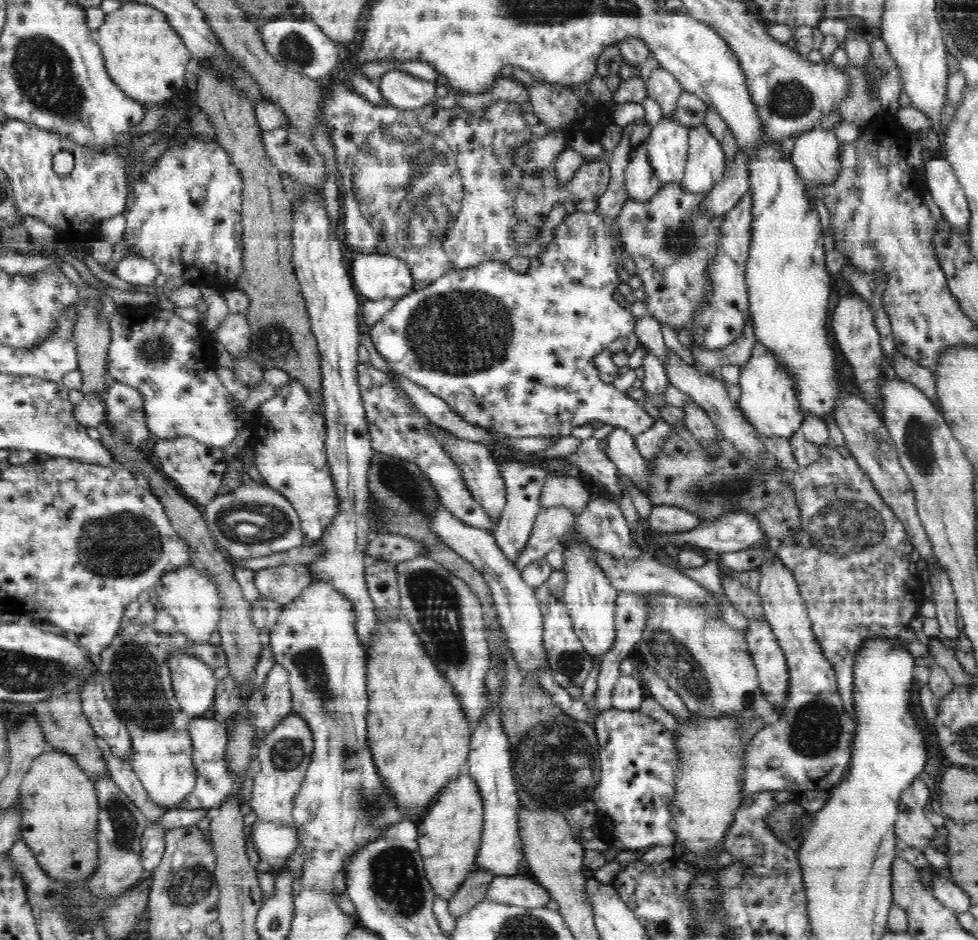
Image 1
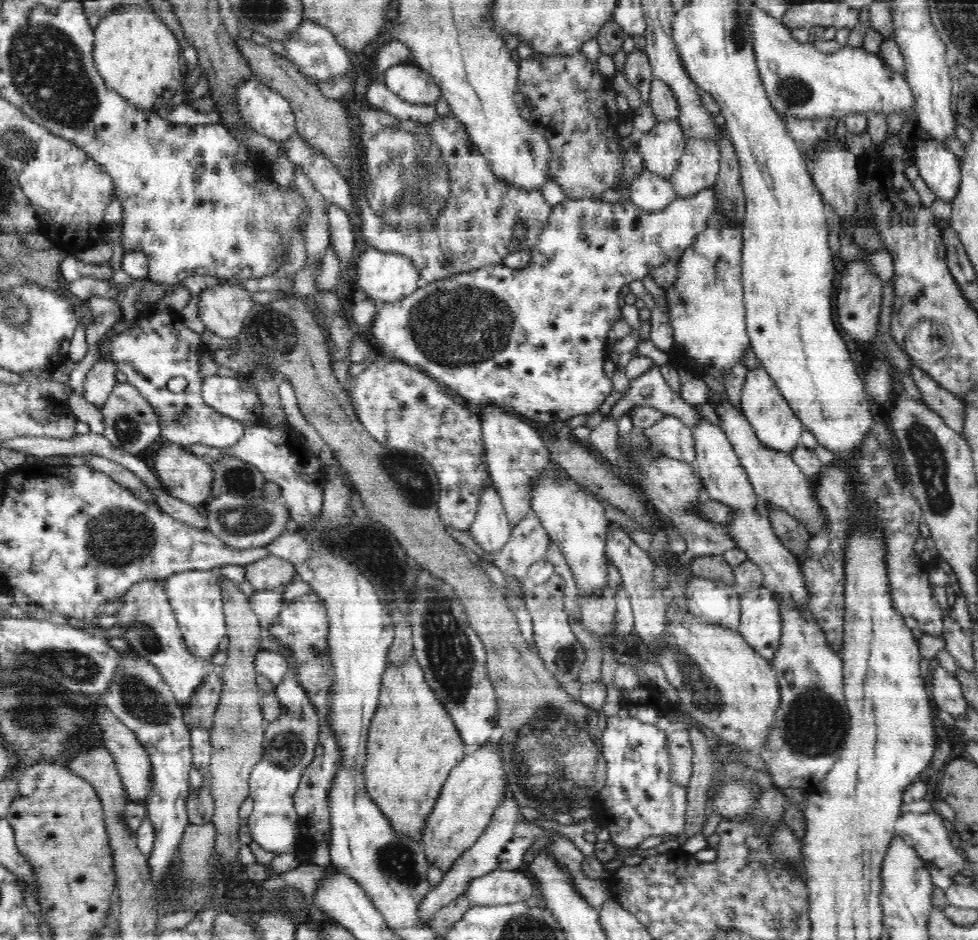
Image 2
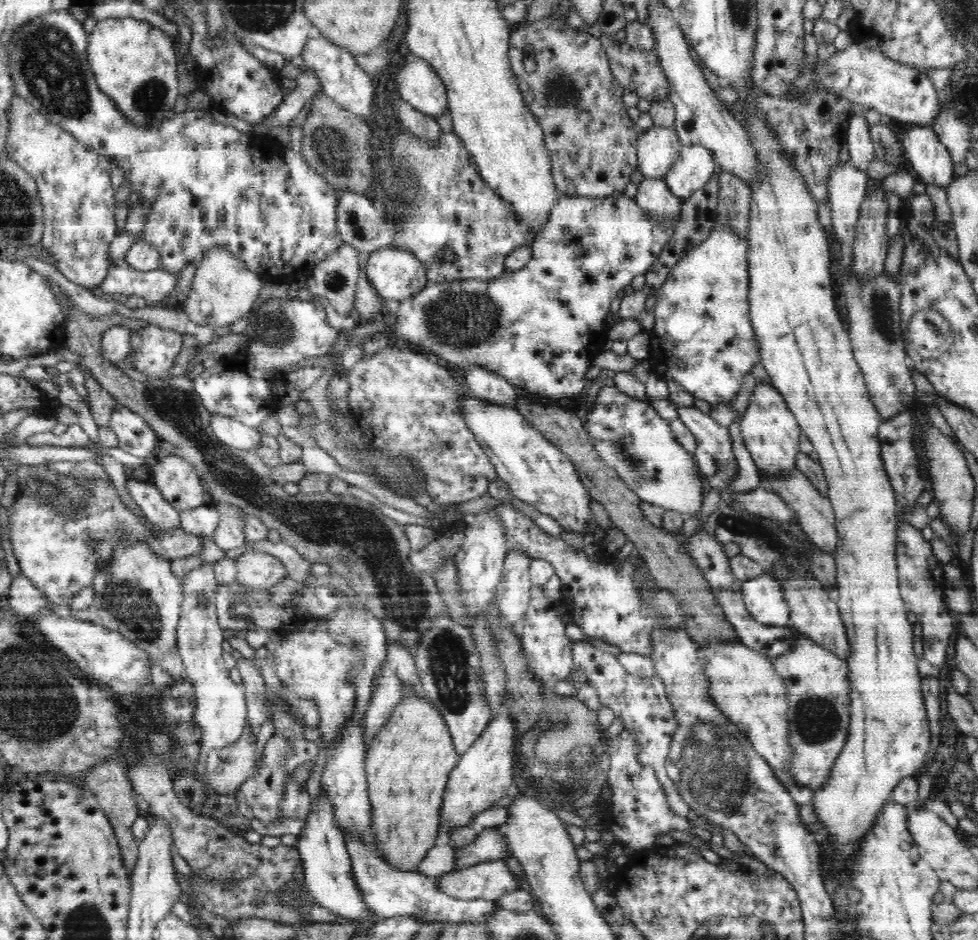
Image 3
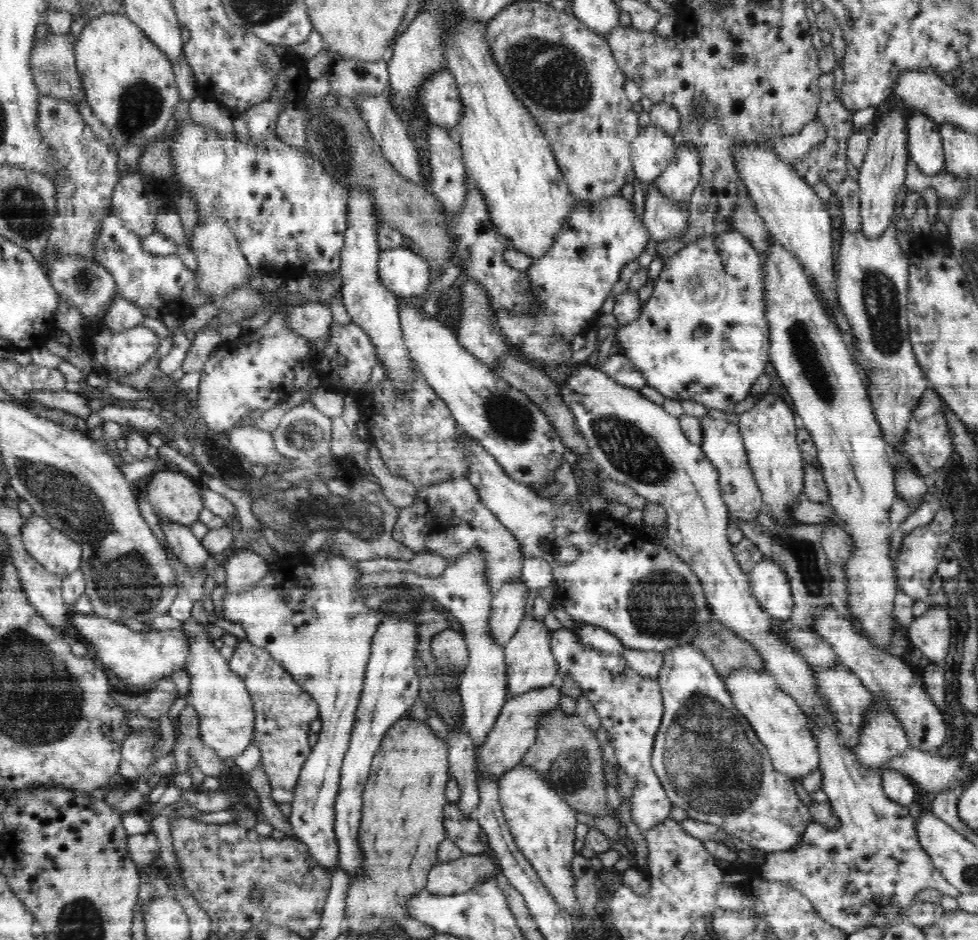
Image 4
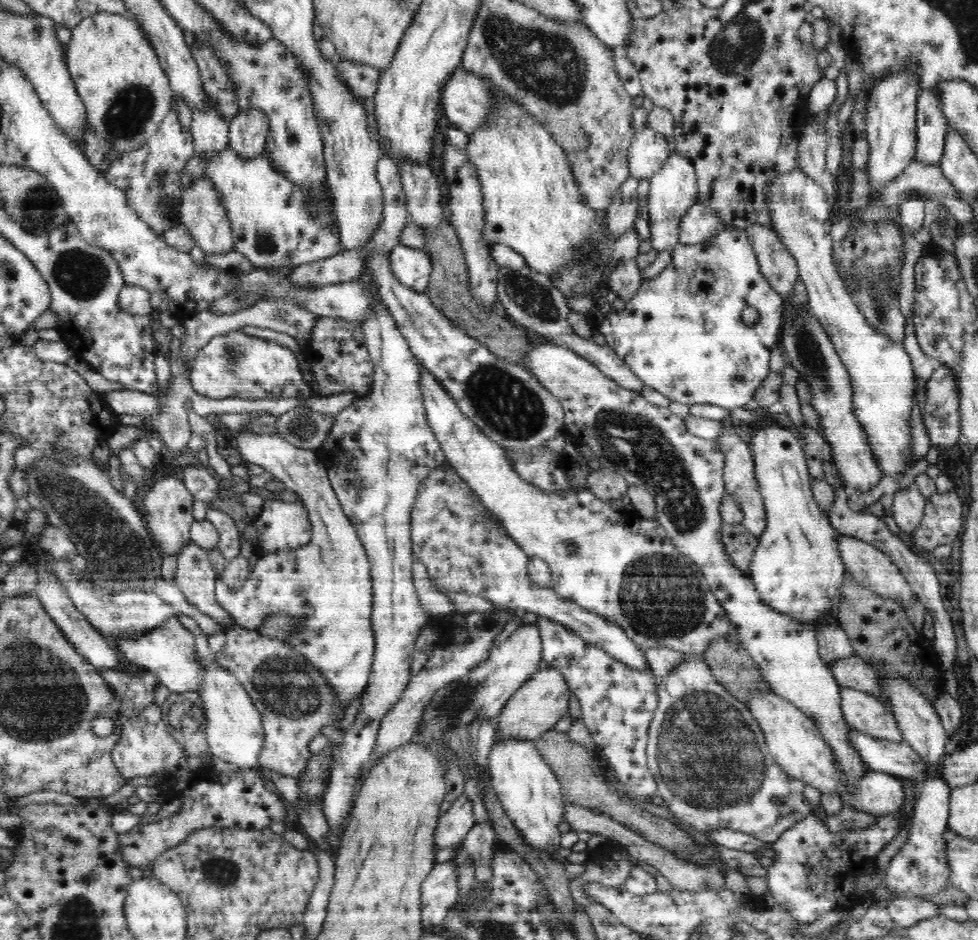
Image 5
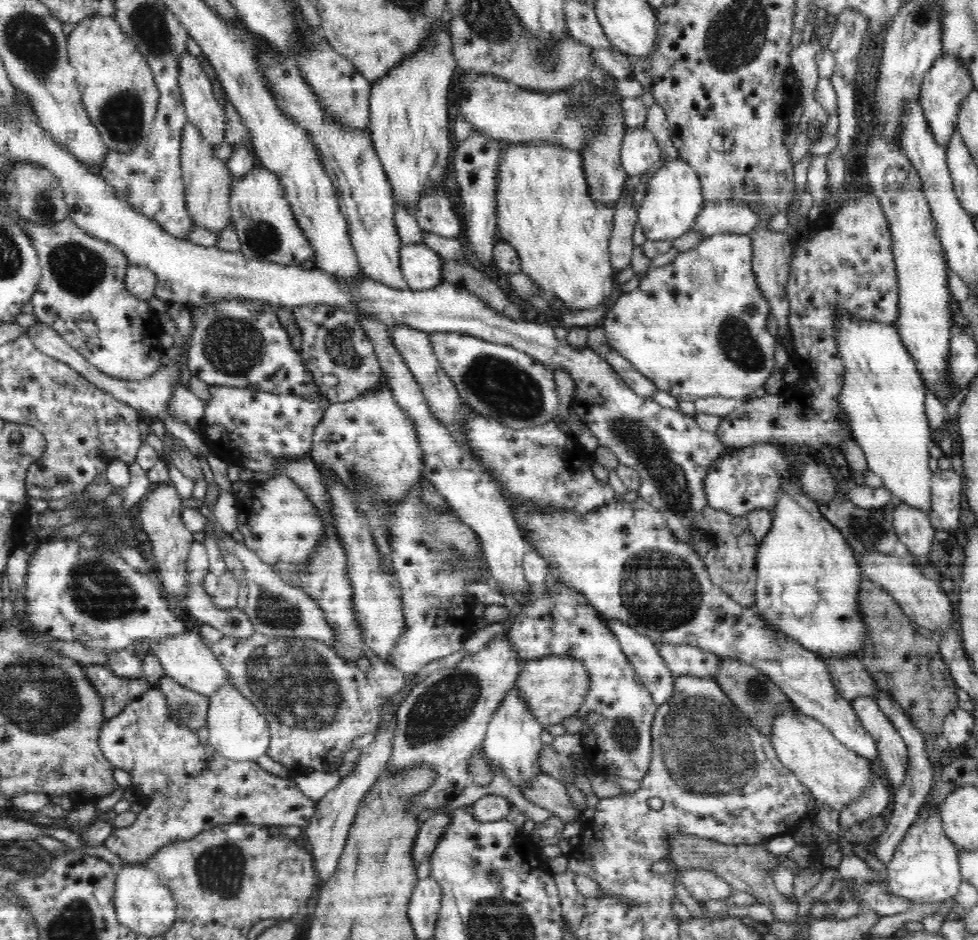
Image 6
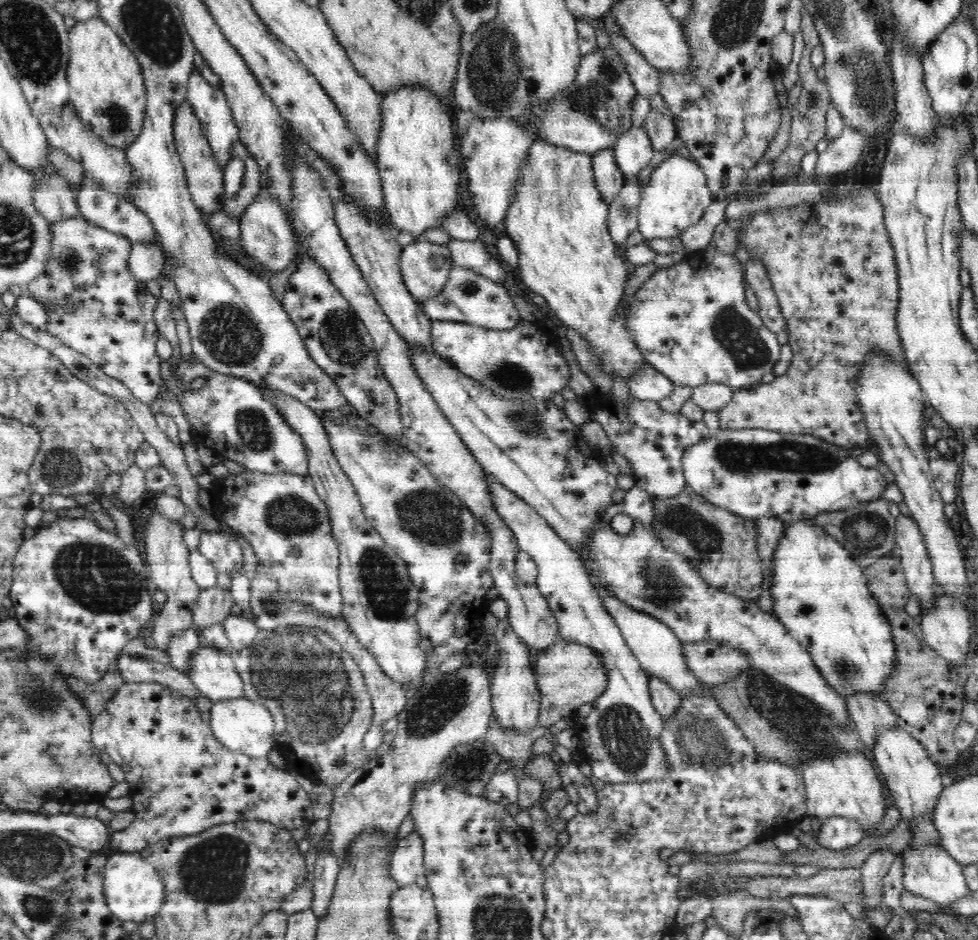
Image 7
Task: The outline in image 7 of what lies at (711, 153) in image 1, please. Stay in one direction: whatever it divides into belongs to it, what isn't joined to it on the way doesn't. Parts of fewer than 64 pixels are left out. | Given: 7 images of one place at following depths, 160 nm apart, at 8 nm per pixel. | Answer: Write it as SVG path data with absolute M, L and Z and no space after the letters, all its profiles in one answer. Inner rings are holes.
M672 155L654 170L650 182L643 188L638 205L637 231L644 240L680 237L684 230L703 217L712 201L712 193L700 166L692 159Z

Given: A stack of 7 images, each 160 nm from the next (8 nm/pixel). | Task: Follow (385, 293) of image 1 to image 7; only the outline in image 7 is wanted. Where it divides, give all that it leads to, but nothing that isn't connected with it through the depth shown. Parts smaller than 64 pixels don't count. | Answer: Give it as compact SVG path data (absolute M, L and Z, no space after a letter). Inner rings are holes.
M405 240L400 270L408 292L417 302L436 296L448 282L452 267L452 257L446 245Z

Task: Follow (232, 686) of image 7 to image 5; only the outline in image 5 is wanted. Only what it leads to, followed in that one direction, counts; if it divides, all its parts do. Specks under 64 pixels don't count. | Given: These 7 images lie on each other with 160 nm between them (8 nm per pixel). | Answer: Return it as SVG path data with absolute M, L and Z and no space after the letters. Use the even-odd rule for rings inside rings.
M171 617L168 621L164 622L163 626L153 629L150 632L140 632L140 633L118 633L118 636L114 638L120 638L120 635L138 635L138 638L122 638L118 640L118 648L124 652L126 660L132 662L132 664L138 664L138 666L144 666L146 670L155 673L158 677L158 680L164 686L170 690L170 692L197 692L197 686L200 681L200 665L203 662L198 662L198 656L196 655L196 646L195 646L195 635L188 631L179 621L178 618Z

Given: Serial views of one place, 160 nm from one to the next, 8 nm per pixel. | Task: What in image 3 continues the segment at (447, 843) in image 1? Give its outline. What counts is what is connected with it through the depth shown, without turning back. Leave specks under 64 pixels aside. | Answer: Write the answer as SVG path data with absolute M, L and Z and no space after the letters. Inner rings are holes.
M499 714L493 718L483 735L480 735L462 754L450 772L444 800L441 802L442 818L444 818L442 832L446 832L452 826L472 824L472 814L490 808L492 802L510 794L513 790L512 752L515 735L514 721L509 720L509 716Z

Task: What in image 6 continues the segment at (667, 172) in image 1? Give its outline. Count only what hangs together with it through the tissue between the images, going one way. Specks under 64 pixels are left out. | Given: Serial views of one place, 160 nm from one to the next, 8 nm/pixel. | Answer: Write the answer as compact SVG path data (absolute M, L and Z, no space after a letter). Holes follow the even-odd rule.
M644 126L629 128L621 146L623 170L628 177L641 176L661 159L660 149L660 143Z

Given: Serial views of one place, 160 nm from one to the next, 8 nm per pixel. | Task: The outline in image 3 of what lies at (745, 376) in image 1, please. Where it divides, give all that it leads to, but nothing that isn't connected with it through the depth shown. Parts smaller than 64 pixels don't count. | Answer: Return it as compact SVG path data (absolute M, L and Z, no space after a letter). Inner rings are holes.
M758 382L756 388L753 388L748 408L740 419L740 428L744 446L753 456L758 474L762 469L775 473L796 467L801 428L784 397L771 384Z

